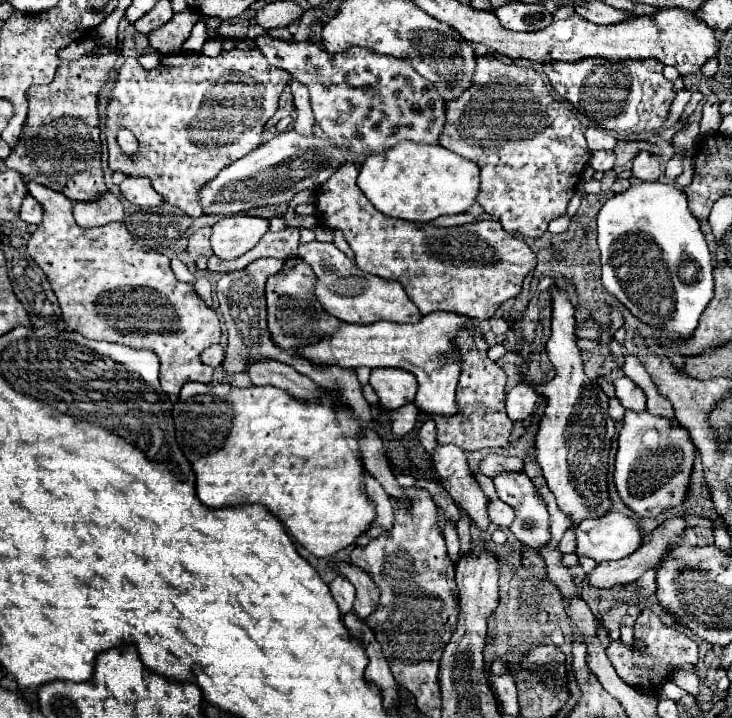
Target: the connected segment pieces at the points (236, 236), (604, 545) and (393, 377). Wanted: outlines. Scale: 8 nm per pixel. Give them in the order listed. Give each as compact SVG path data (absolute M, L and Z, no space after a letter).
M233 215L213 225L211 245L219 259L237 259L253 249L259 239L269 231L269 219L251 215Z
M607 513L599 519L585 519L575 529L577 555L595 561L615 561L631 555L641 545L639 525L621 513Z
M393 367L373 369L369 385L375 389L381 405L389 409L397 409L405 403L411 403L417 393L415 375Z

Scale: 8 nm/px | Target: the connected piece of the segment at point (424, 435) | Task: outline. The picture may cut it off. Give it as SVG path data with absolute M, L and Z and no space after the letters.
M433 419L423 421L421 427L419 427L419 431L417 431L417 435L419 435L419 441L421 441L423 449L425 449L427 453L431 453L433 447L435 447L435 443L437 443L437 439L435 439L435 423L433 423Z

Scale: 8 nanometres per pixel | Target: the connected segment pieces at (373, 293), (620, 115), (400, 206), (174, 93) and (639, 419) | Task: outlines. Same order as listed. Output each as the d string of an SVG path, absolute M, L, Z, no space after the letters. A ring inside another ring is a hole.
M319 241L305 243L299 247L299 257L311 265L311 269L319 279L315 287L317 299L337 319L345 323L359 323L359 325L367 325L375 321L415 323L423 319L423 313L419 313L417 305L407 297L399 281L383 279L379 275L371 275L357 269L357 265L333 243L319 243Z
M655 59L647 61L547 61L543 63L543 73L547 75L555 93L567 99L579 113L587 115L595 125L611 129L623 135L643 133L649 129L659 129L675 99L673 83L663 77L663 63Z
M403 141L387 149L383 155L369 155L361 165L357 185L387 217L427 223L441 215L465 213L477 199L481 173L479 167L455 155L441 145L421 145Z
M231 49L217 57L207 57L203 53L173 53L163 55L161 63L147 71L139 65L135 57L127 57L119 69L115 87L111 89L111 103L107 109L107 145L109 145L109 167L111 171L123 171L131 177L149 177L155 191L171 205L181 207L187 215L203 215L197 199L197 189L215 177L223 167L251 153L261 145L261 135L265 123L277 111L277 101L285 85L289 83L289 73L275 69L267 63L259 49ZM225 77L249 77L249 81L227 81ZM127 127L135 133L139 148L137 159L123 158L117 145L117 129Z
M627 411L617 445L615 487L621 501L635 515L657 517L659 513L667 513L685 501L695 459L695 445L687 429L669 419L649 415L647 411Z

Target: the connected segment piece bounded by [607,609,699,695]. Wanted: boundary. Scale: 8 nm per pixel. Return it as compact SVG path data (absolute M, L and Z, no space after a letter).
M643 609L643 613L635 621L635 643L643 641L643 647L623 645L623 641L611 641L607 647L607 657L613 663L617 675L631 687L647 691L649 695L659 695L661 687L671 679L669 675L677 671L681 663L697 663L699 647L693 639L689 639L679 629L665 625L653 609Z

